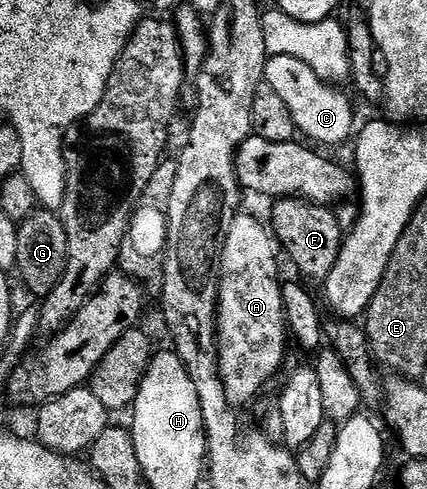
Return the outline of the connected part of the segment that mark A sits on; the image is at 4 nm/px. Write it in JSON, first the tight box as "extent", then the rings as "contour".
{"extent":[217,213,287,409],"contour":[[[238,213],[231,221],[229,236],[223,244],[221,261],[221,284],[217,298],[217,371],[221,375],[227,401],[234,408],[241,409],[265,387],[265,382],[276,373],[285,359],[287,324],[281,289],[282,280],[277,280],[277,263],[273,260],[275,239],[270,228],[246,213]]]}

